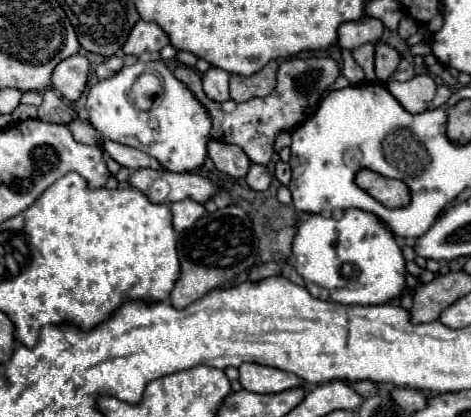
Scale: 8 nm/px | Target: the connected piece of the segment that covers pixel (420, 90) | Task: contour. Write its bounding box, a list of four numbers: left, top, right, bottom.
[387,76,435,114]

